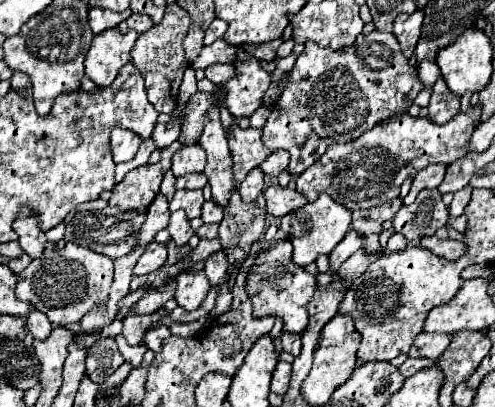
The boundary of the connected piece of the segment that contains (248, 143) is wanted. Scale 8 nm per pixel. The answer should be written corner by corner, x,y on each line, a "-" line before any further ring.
238,124
228,130
228,146
232,152
232,174
240,184
246,174
264,162
270,150
260,140
262,132
258,128
240,128

